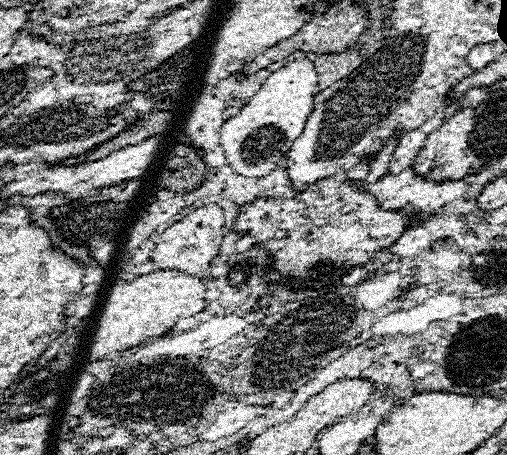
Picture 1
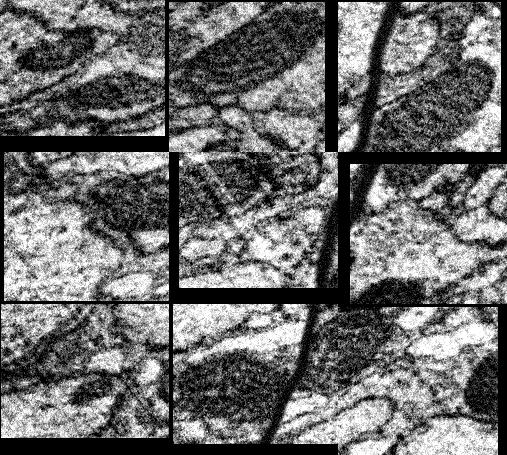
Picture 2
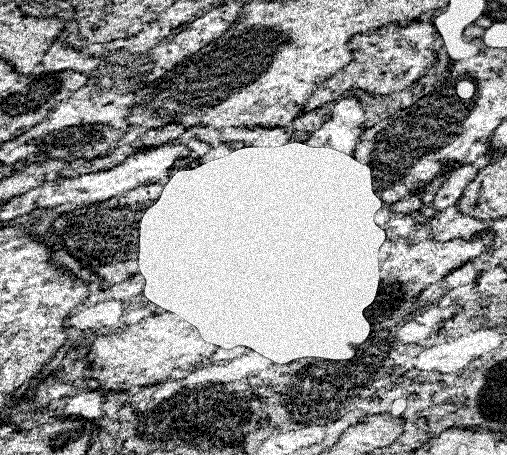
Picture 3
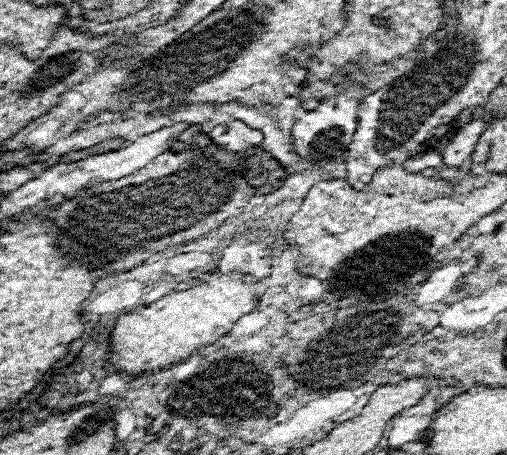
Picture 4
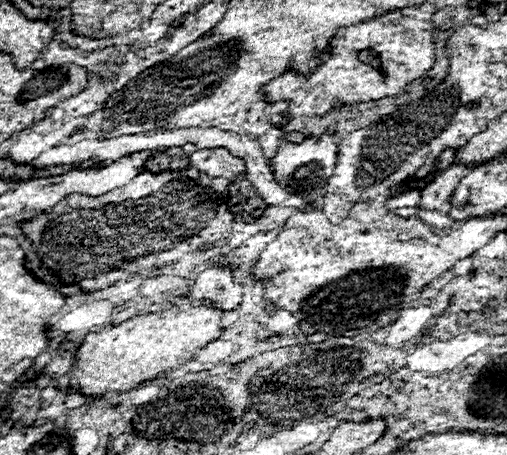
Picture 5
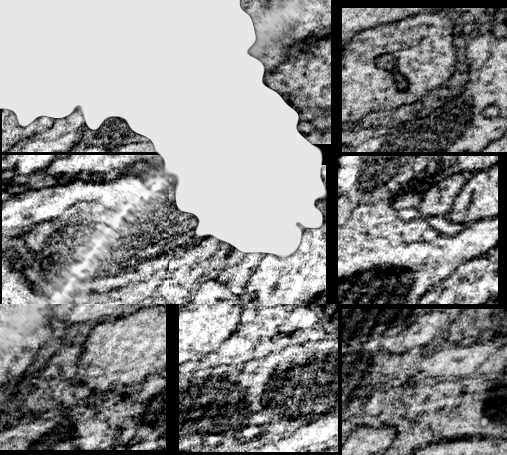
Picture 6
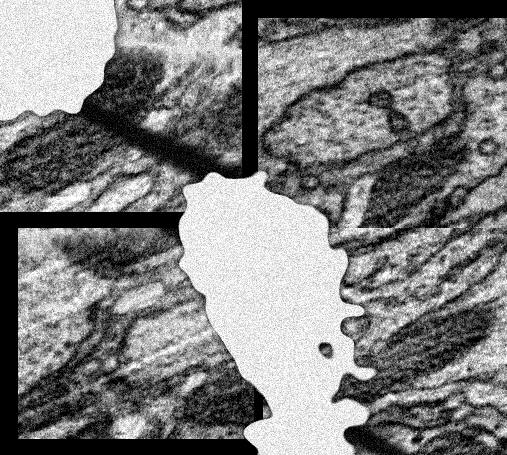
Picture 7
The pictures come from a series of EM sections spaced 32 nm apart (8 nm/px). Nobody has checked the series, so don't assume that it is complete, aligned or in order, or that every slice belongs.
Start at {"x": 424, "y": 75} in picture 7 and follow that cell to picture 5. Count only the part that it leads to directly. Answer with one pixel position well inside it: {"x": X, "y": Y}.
{"x": 404, "y": 40}

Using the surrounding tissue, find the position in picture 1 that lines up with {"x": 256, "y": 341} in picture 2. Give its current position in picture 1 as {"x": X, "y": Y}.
{"x": 181, "y": 344}

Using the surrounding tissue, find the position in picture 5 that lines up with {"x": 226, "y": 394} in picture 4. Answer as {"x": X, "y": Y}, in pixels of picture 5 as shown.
{"x": 189, "y": 418}

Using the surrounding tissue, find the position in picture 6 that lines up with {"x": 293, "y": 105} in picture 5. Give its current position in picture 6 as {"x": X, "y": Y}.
{"x": 300, "y": 95}

